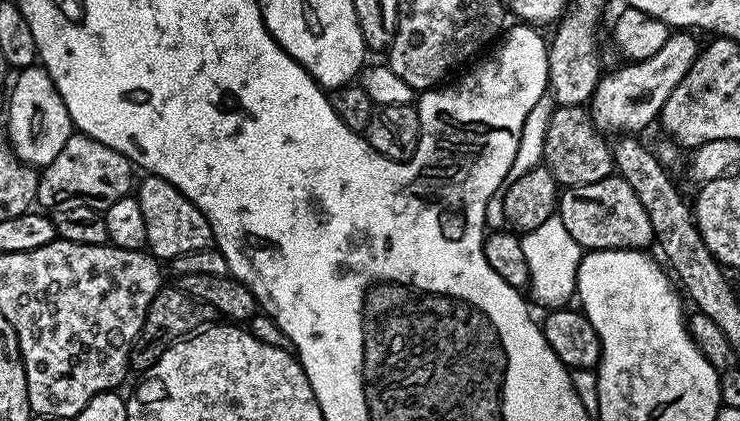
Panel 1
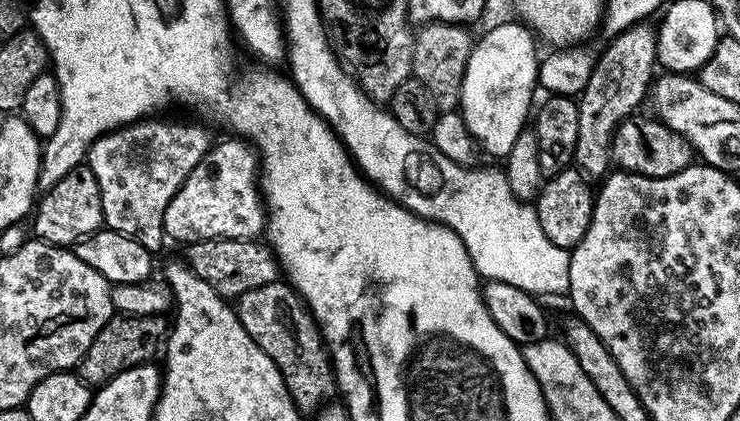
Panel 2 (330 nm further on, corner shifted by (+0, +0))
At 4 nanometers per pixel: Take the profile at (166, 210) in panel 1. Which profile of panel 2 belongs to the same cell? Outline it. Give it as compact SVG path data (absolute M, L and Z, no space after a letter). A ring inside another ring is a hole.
M227 138L221 144L213 143L208 153L190 170L186 182L170 198L164 215L164 235L169 241L181 240L184 246L199 240L247 240L256 238L266 228L266 205L258 187L258 156L253 145L240 138Z

